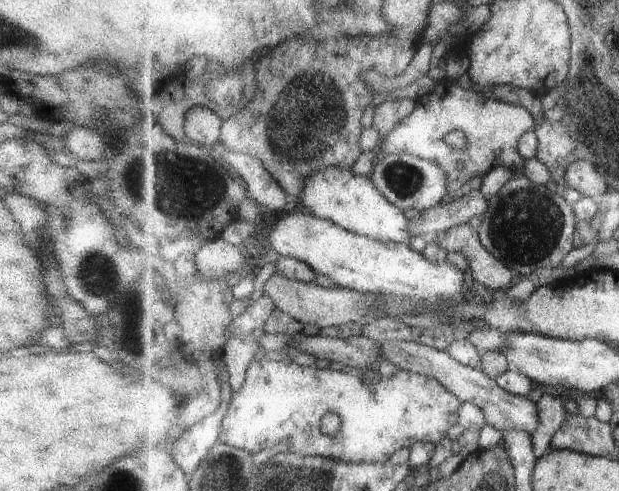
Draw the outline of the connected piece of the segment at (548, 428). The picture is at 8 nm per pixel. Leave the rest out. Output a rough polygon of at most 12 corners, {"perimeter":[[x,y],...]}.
{"perimeter":[[544,395],[538,401],[540,424],[532,435],[540,458],[566,422],[564,397]]}

